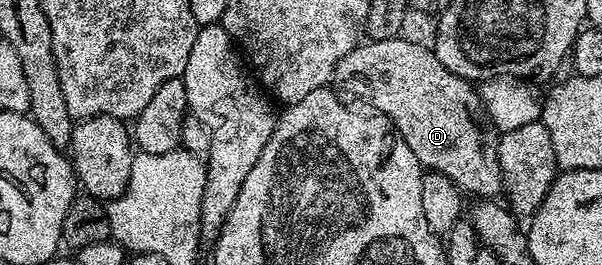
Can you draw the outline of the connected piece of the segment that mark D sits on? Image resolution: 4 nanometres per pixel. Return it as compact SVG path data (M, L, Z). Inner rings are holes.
M404 38L364 41L353 51L346 53L346 57L342 57L332 74L335 90L369 103L364 105L373 112L386 116L396 126L406 145L410 145L410 153L418 157L421 168L450 177L450 181L454 181L461 192L470 191L476 195L474 197L495 200L504 189L500 162L496 160L498 135L484 124L479 90L469 80L450 73L450 69L446 69L446 65L438 61L431 46L423 47L412 39Z

